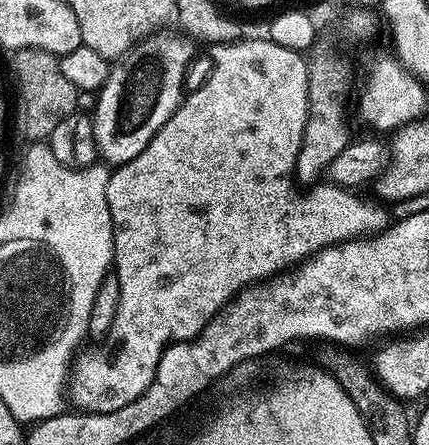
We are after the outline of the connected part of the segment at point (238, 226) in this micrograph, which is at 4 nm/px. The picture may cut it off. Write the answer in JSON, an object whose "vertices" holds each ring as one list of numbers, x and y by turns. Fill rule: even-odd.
{"vertices":[[240,38,229,44,216,44,210,49,211,56,215,59,215,69,207,76,207,81,200,88,195,88,186,93,182,104,167,119,165,126,157,130,157,134,129,162,118,165,111,172,109,186,107,187,107,201,109,214,115,227,115,259,113,271,120,278,120,302,117,303,116,317,113,318,109,331,111,338,111,352,107,348,84,347,72,359,69,365,69,375,65,383,65,392,76,409,80,412,116,412,121,406,129,406,133,398,141,398,147,387,152,384,157,374,157,362,161,362,161,354,170,344,181,340,191,340,198,334,216,313,220,311,236,296,241,289,249,284,262,282,292,266,308,256,313,256,330,244,342,244,345,240,354,240,364,234,378,234,388,227,389,212,378,203,370,204,362,200,354,191,340,188,330,182,319,182,308,187,303,192,297,189,295,163,297,154,301,150,301,138,307,121,307,75,308,61,300,53,285,50,285,46,277,46,277,42,266,38,260,40,246,40]]}

